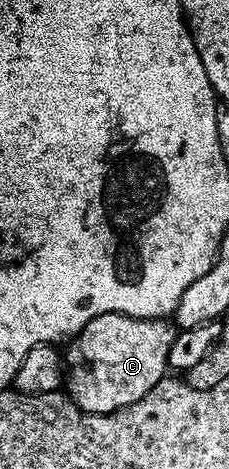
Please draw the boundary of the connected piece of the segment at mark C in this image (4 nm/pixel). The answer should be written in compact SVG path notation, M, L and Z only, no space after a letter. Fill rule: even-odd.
M122 312L99 314L72 337L69 353L64 353L69 399L81 411L100 416L143 400L166 379L171 344L177 333L178 329L165 318L140 320Z

